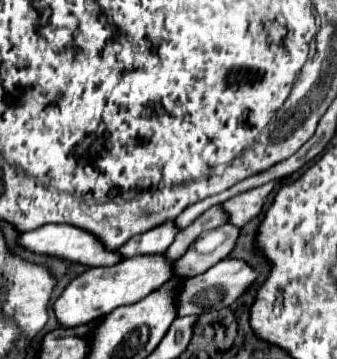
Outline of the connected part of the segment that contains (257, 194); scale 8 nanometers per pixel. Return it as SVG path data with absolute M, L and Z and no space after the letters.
M273 180L273 182L267 182L259 188L251 188L247 192L241 192L237 196L233 196L231 200L227 200L223 204L223 208L229 212L229 222L235 224L235 226L245 226L249 220L253 220L255 216L259 216L261 208L263 208L263 200L275 190L281 186L283 180Z

